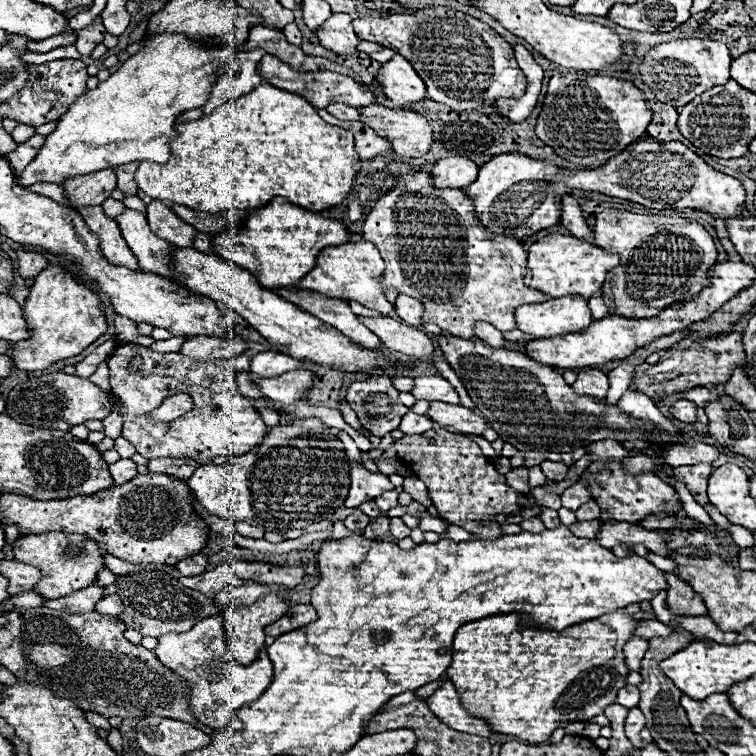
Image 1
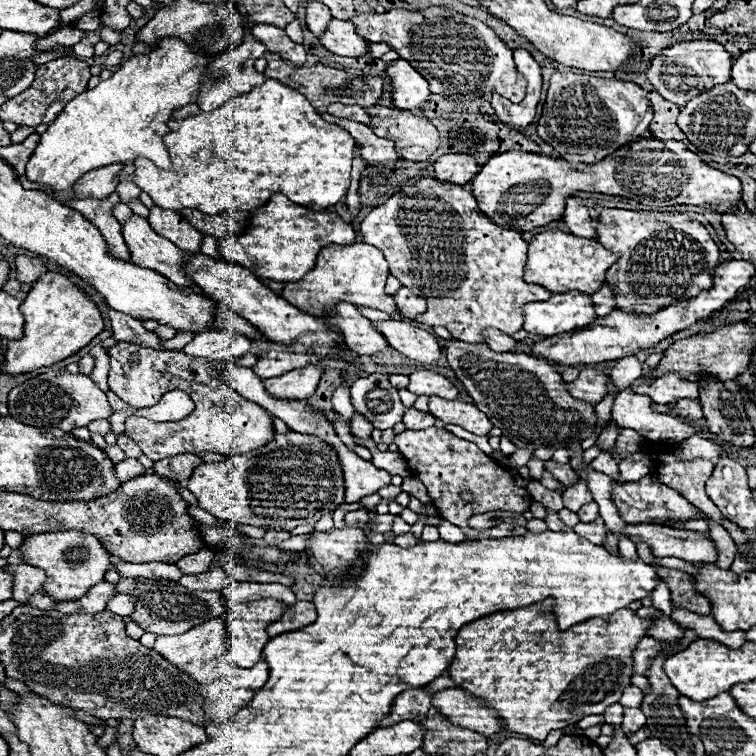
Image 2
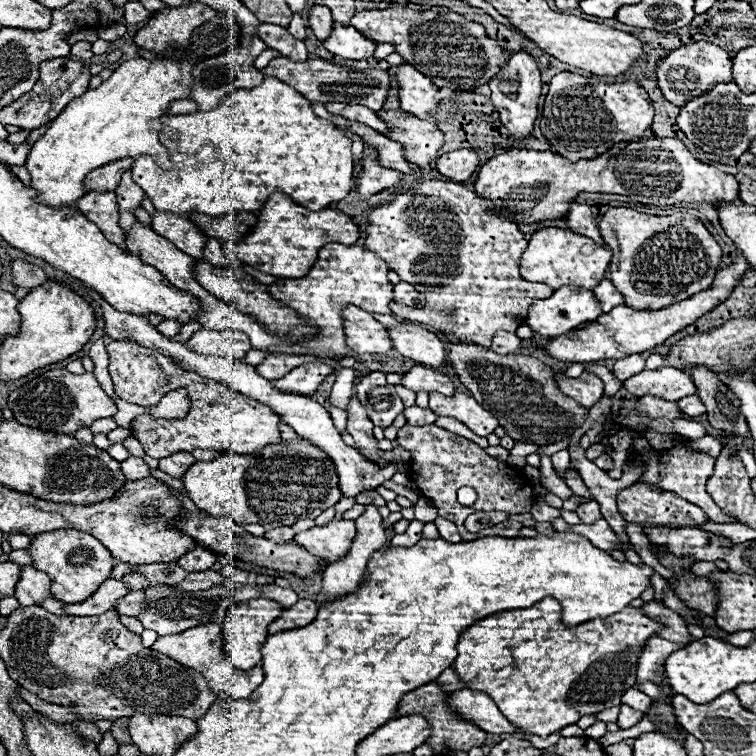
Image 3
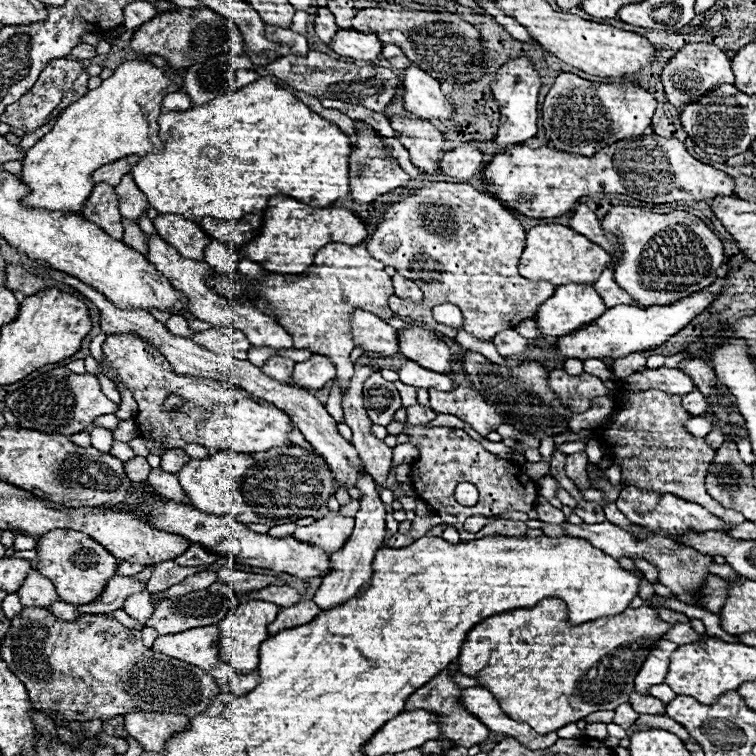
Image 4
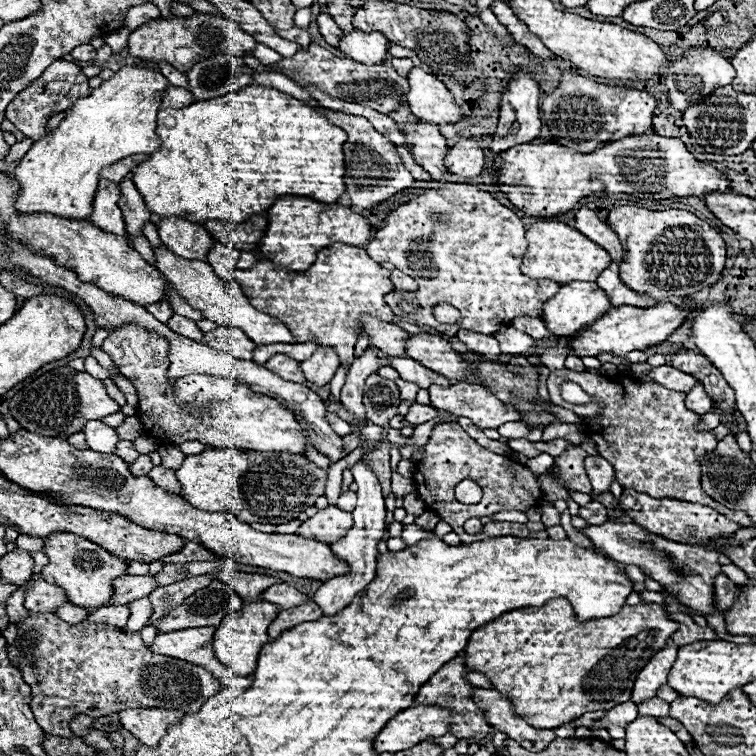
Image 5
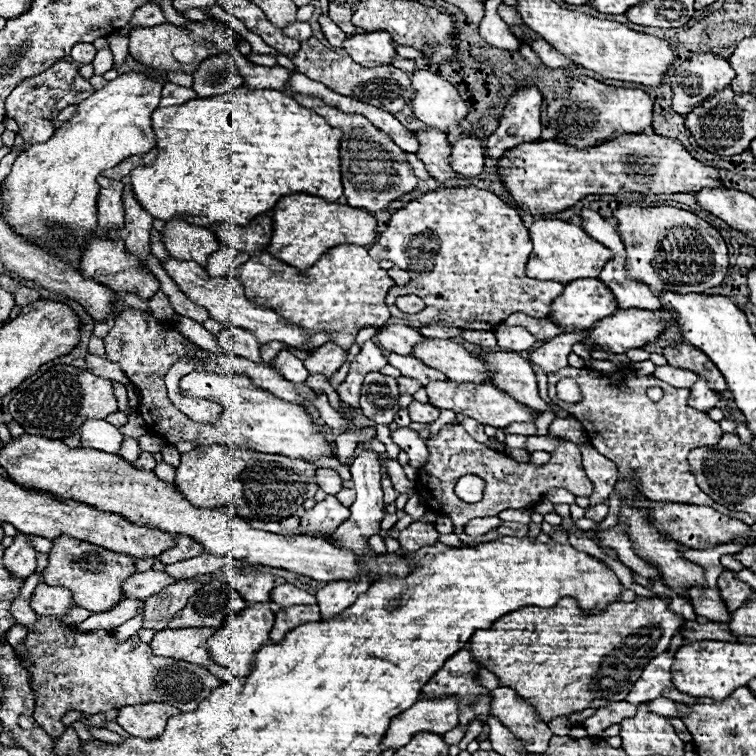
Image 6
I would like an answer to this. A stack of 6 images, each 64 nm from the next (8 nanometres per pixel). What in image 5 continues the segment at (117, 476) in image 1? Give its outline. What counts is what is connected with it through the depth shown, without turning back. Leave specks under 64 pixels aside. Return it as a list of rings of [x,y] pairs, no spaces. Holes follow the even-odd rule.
[[[140,454],[134,464],[130,464],[132,474],[148,474],[152,470],[152,460],[148,454]]]

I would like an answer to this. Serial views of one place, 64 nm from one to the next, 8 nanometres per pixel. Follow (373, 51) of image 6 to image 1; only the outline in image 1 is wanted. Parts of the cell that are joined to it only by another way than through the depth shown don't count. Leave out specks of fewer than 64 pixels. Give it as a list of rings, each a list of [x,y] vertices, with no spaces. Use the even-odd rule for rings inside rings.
[[[332,14],[328,22],[324,22],[324,28],[316,32],[320,44],[336,54],[356,54],[358,42],[354,28],[352,28],[352,16],[348,14]]]

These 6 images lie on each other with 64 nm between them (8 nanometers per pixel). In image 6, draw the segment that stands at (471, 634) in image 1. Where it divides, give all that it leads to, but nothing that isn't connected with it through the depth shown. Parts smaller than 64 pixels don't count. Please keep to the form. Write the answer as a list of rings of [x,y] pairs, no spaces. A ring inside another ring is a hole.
[[[566,596],[552,608],[524,606],[502,616],[488,630],[476,630],[468,648],[486,670],[498,676],[502,686],[512,686],[526,702],[532,702],[538,708],[544,722],[550,722],[552,718],[568,716],[574,710],[604,706],[606,700],[624,700],[646,664],[668,650],[672,636],[682,624],[684,618],[670,610],[670,598],[664,596],[638,596],[634,602],[610,602],[602,614],[584,614],[578,602]]]

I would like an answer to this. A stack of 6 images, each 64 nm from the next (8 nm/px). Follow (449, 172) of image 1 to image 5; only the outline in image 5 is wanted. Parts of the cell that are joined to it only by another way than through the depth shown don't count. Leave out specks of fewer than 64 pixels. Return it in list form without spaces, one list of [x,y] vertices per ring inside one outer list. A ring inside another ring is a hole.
[[[460,140],[450,148],[444,158],[444,166],[458,176],[474,178],[484,170],[484,152],[476,140]]]

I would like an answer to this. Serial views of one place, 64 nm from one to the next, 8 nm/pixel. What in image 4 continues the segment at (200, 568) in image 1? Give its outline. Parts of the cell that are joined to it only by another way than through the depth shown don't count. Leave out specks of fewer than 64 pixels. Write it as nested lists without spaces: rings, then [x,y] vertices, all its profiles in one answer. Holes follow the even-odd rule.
[[[192,544],[184,554],[174,558],[174,562],[178,562],[180,566],[208,566],[208,564],[214,564],[216,558],[218,556],[208,552],[206,548],[198,546],[198,544]]]

